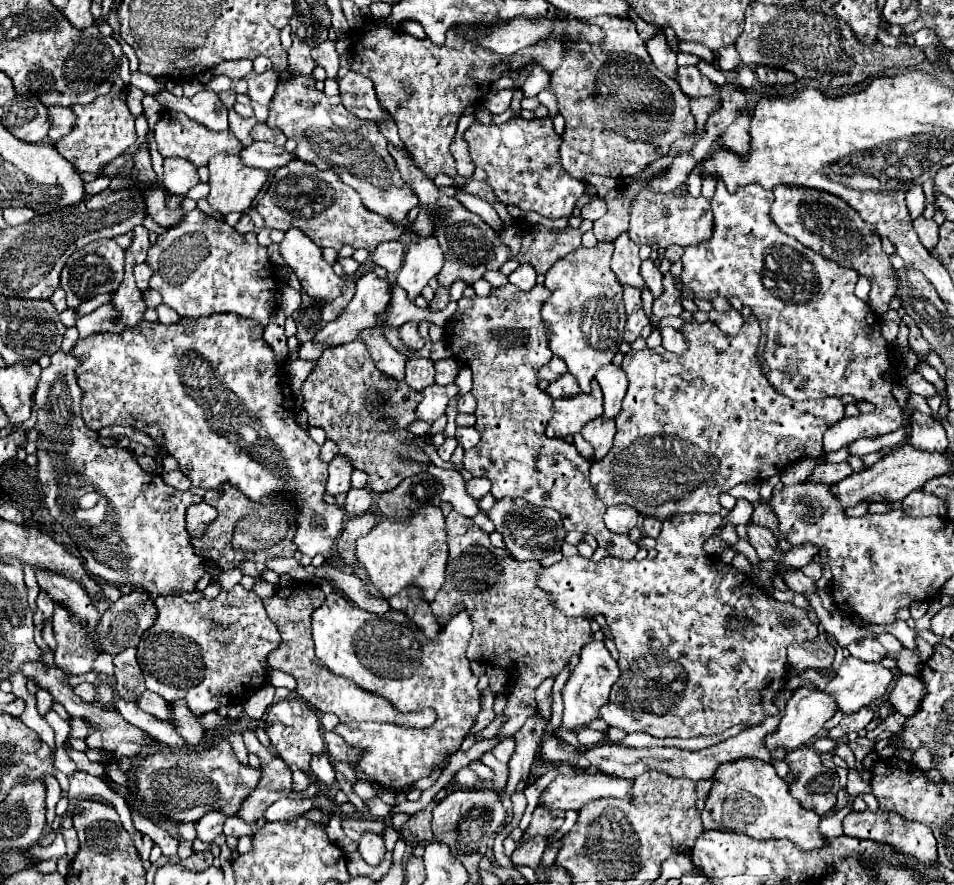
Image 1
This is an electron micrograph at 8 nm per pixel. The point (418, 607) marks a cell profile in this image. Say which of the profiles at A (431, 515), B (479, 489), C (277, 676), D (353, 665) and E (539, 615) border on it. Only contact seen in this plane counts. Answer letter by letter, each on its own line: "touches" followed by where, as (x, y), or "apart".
A: touches (414, 587)
B: apart
C: apart
D: touches (417, 624)
E: touches (434, 613)

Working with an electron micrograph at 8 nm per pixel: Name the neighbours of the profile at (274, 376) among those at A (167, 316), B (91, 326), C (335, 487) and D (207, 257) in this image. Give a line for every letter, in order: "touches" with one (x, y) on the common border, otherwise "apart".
A: touches (170, 324)
B: touches (104, 332)
C: touches (327, 477)
D: touches (226, 312)

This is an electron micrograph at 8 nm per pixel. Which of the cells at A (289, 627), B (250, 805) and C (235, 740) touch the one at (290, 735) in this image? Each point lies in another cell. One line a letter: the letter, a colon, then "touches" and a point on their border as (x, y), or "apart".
A: touches (307, 703)
B: touches (280, 757)
C: apart

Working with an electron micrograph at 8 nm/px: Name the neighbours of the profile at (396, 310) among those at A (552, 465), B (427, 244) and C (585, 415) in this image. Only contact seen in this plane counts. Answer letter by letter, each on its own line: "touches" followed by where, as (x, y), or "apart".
A: touches (452, 316)
B: touches (404, 290)
C: apart

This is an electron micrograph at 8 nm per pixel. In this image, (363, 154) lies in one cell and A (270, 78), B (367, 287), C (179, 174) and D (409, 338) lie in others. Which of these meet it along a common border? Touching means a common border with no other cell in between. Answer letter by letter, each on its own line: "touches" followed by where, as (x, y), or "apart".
A: touches (273, 93)
B: apart
C: apart
D: apart

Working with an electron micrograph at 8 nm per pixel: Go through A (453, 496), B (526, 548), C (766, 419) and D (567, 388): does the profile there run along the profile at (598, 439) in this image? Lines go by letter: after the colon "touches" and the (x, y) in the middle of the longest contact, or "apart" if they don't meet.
A: apart
B: apart
C: touches (612, 442)
D: apart

